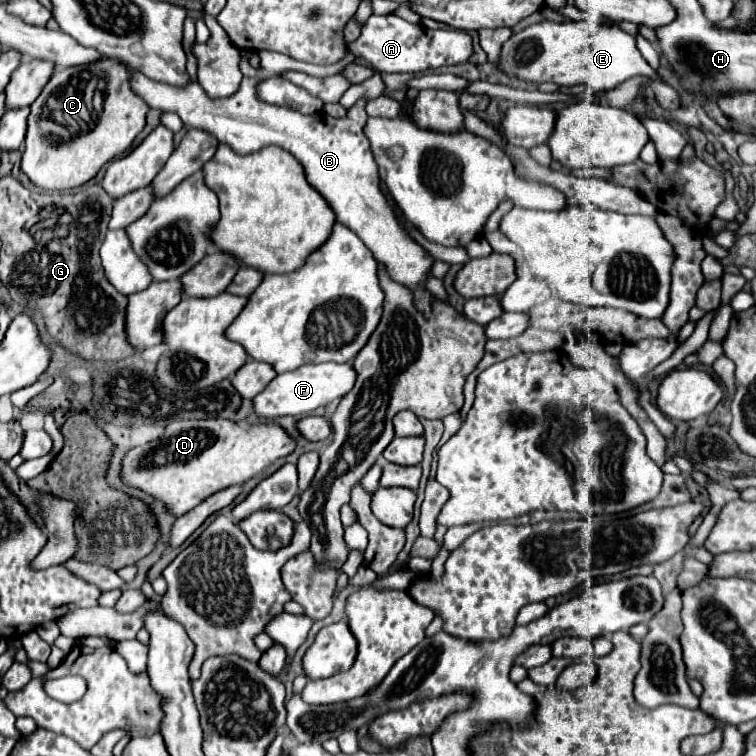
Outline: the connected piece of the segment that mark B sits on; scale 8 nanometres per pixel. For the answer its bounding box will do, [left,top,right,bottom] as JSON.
[129,71,433,315]

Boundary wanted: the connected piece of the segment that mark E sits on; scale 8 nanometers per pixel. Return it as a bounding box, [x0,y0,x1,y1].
[499,21,655,93]

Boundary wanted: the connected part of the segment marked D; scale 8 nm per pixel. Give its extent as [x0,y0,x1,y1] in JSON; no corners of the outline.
[121,419,295,517]

